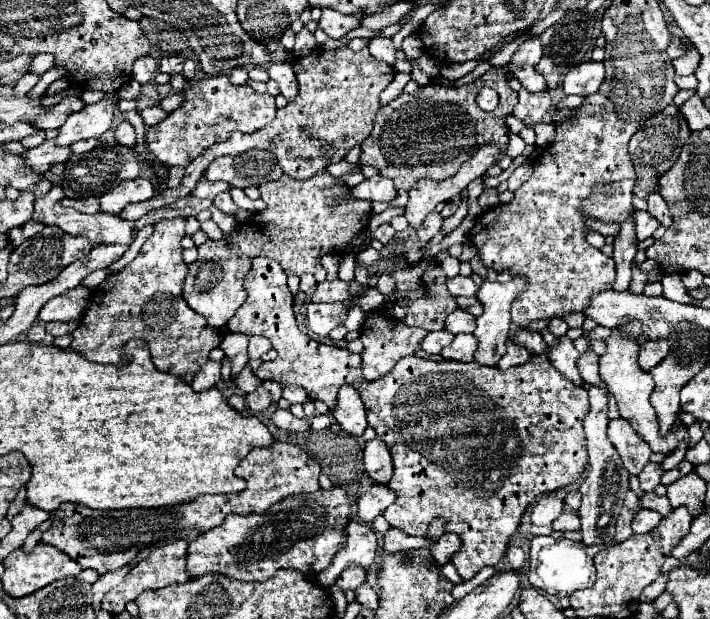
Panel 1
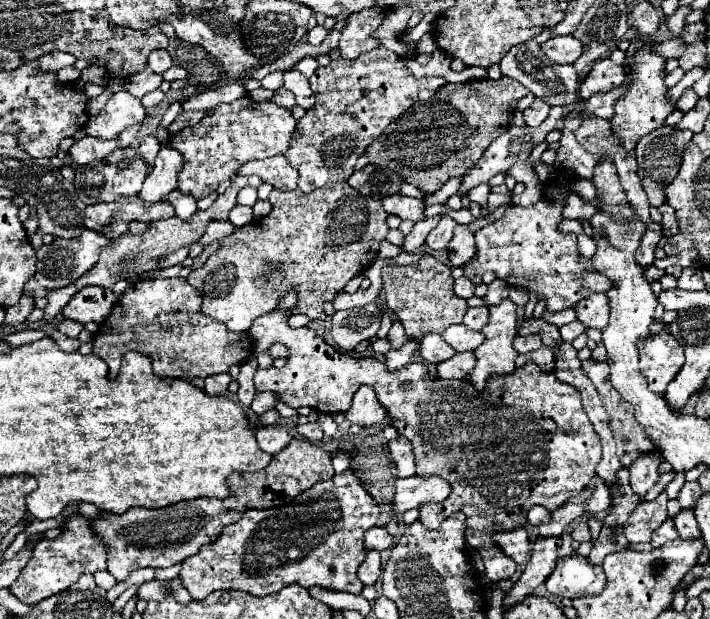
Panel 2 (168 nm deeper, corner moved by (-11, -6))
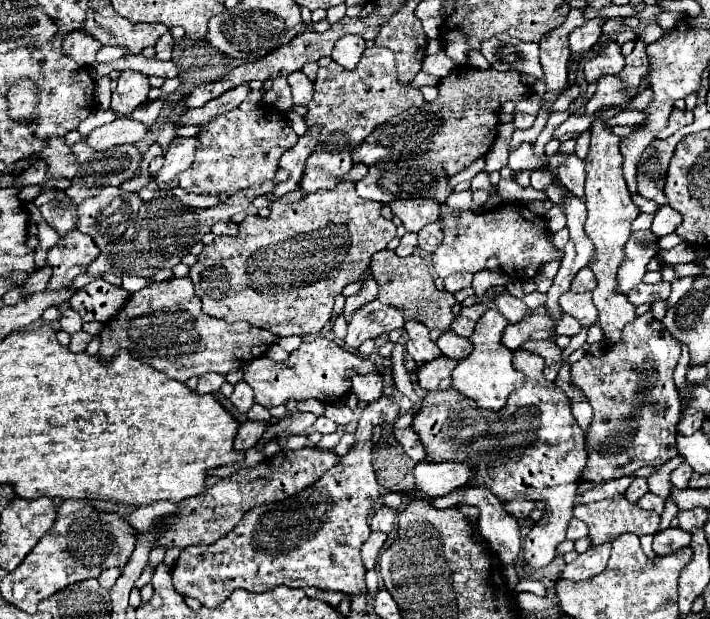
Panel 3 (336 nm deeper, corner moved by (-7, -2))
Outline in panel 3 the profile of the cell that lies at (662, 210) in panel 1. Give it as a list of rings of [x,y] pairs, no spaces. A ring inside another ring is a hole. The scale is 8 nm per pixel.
[[[664,205],[660,207],[660,211],[654,215],[654,223],[652,223],[652,233],[656,237],[664,237],[664,235],[670,235],[676,231],[676,227],[680,225],[682,217],[680,213],[676,213],[672,207]]]

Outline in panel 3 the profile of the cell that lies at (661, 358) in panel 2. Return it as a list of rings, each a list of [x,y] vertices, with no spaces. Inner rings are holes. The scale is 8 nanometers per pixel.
[[[652,311],[636,317],[622,329],[618,345],[606,349],[600,357],[584,355],[570,369],[570,385],[578,387],[586,401],[592,405],[592,423],[586,433],[588,463],[580,473],[580,481],[602,483],[634,475],[642,467],[658,467],[678,455],[676,449],[676,425],[680,421],[680,397],[674,387],[674,367],[680,359],[680,343],[668,333],[668,329],[652,317]]]

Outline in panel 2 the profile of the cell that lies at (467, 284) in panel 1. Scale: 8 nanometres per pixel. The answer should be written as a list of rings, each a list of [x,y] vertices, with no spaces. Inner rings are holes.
[[[460,277],[460,279],[456,279],[454,281],[454,293],[458,295],[458,297],[464,297],[464,299],[470,299],[470,297],[474,297],[474,283],[468,279],[468,277]]]

